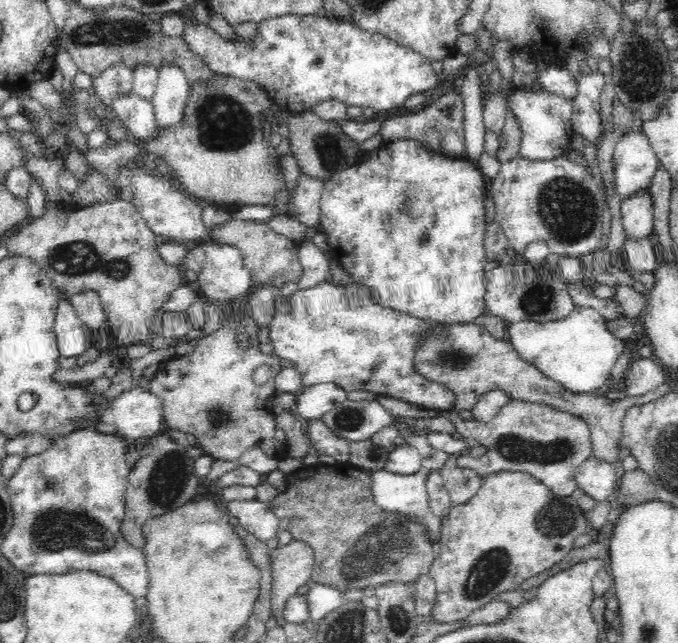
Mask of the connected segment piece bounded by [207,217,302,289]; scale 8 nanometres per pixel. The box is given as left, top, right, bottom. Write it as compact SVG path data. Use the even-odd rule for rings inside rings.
M231 217L220 226L210 226L209 242L218 242L221 245L232 245L242 253L245 267L252 272L251 278L255 287L261 285L274 286L280 289L288 282L297 282L302 276L302 265L299 261L301 241L295 241L282 234L276 233L267 223L238 220Z

